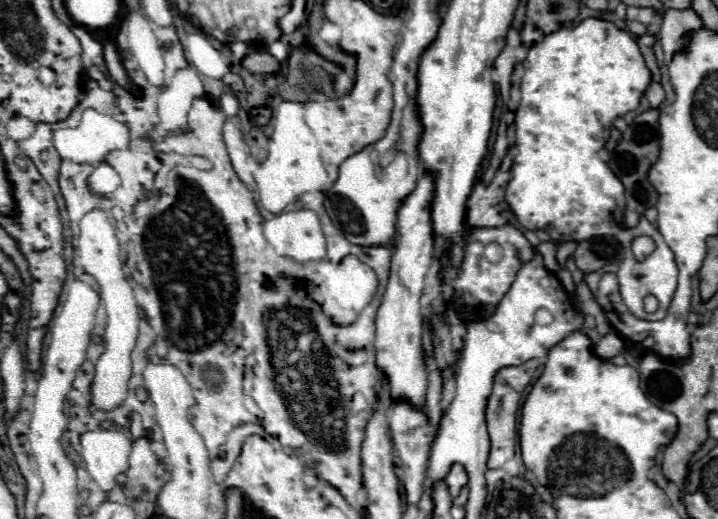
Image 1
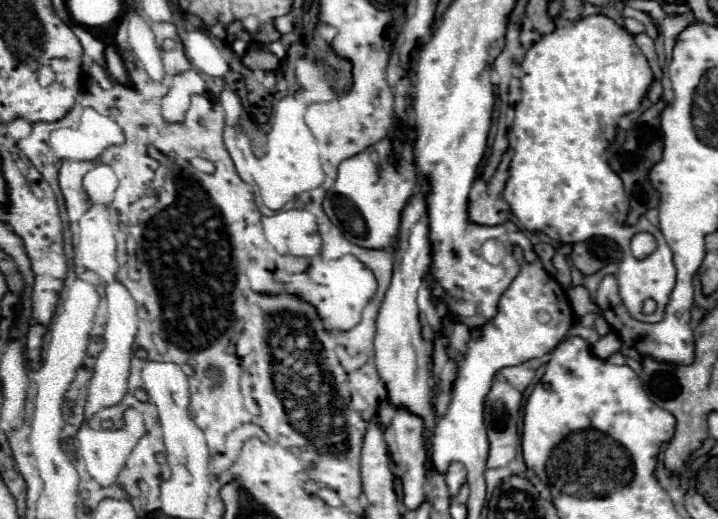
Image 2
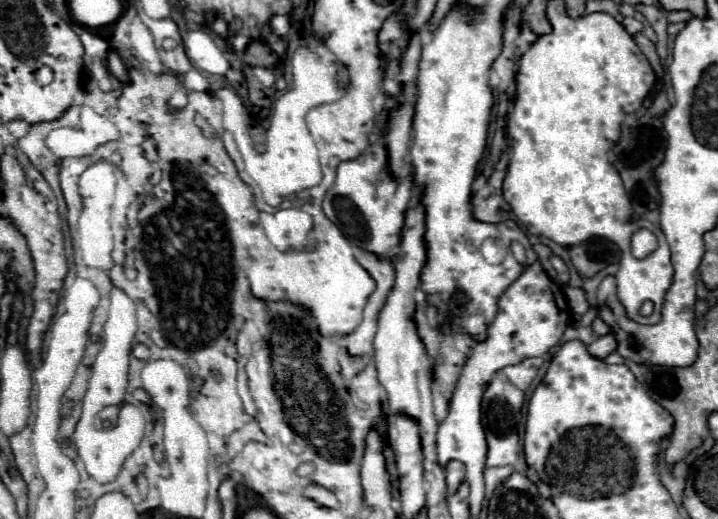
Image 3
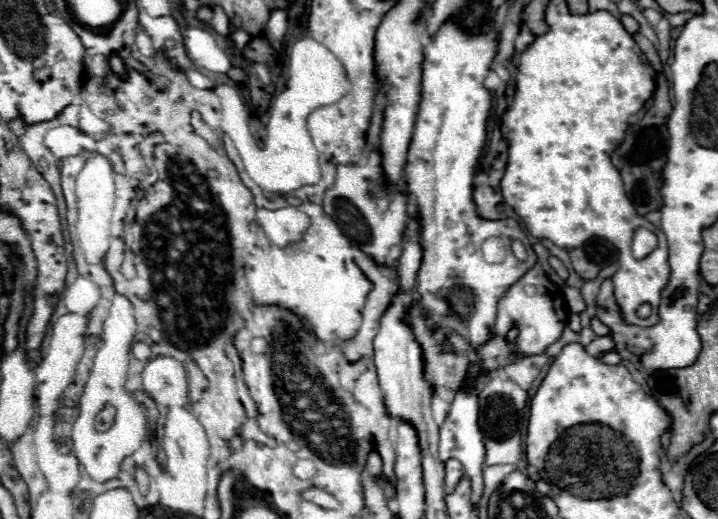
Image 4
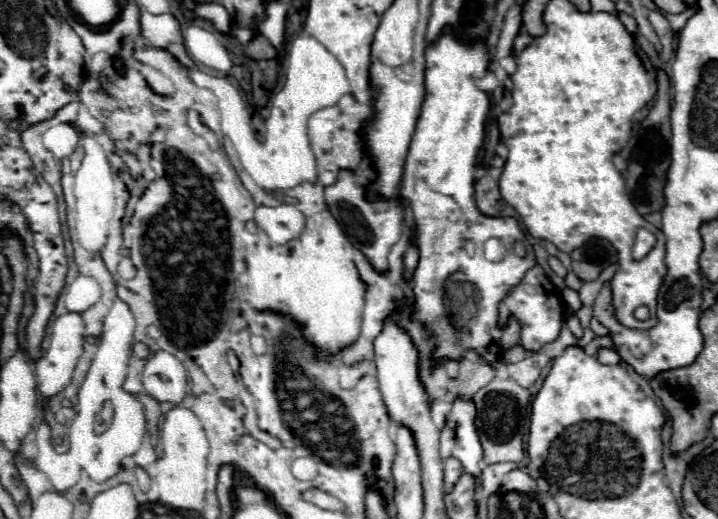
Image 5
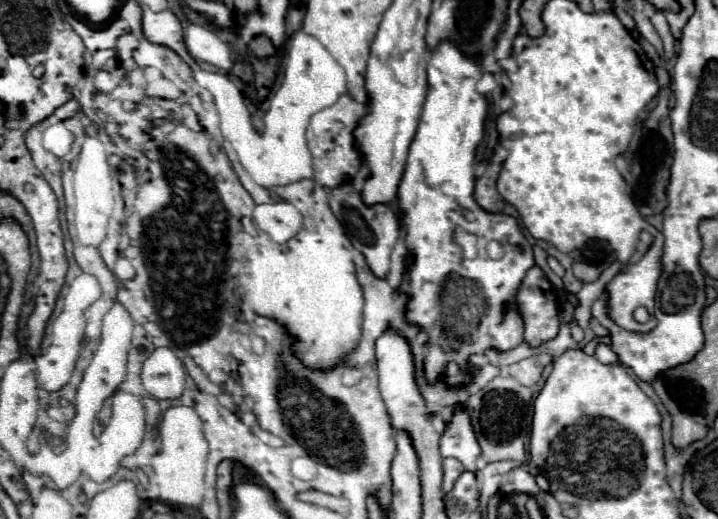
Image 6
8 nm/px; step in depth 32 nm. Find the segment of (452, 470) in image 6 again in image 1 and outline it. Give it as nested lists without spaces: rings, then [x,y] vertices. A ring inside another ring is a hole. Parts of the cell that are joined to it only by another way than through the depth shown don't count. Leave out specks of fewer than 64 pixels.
[[[454,464],[454,466],[450,468],[448,476],[446,476],[446,484],[448,484],[450,496],[452,496],[452,498],[456,498],[456,496],[458,496],[458,492],[460,492],[460,488],[462,488],[466,482],[468,482],[468,476],[466,476],[464,468],[462,468],[460,464]]]

